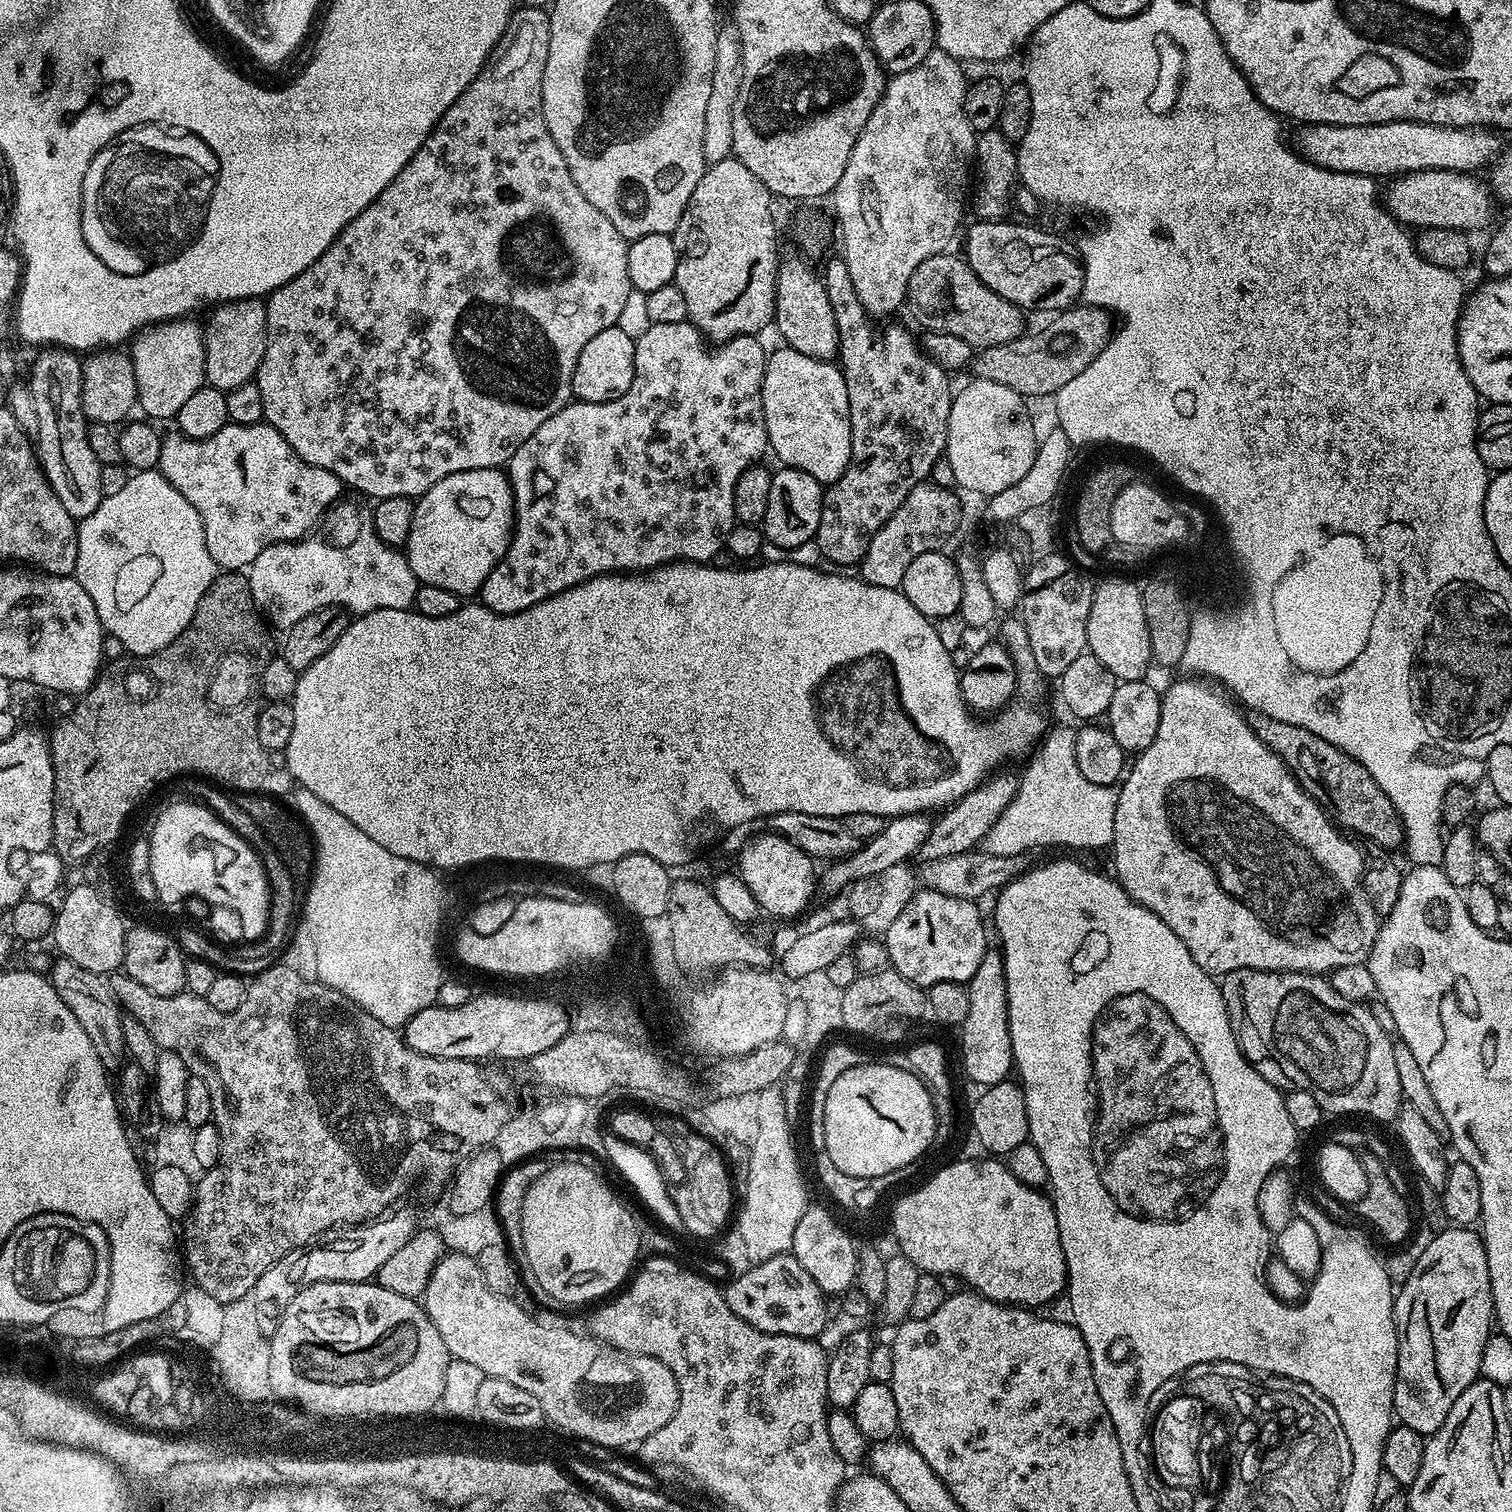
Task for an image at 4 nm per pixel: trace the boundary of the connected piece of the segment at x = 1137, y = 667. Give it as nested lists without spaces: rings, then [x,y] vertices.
[[[1104,580],[1095,585],[1090,606],[1090,618],[1086,622],[1087,651],[1110,670],[1117,681],[1142,680],[1149,674],[1148,667],[1153,667],[1150,650],[1150,626],[1146,626],[1146,610],[1142,610],[1142,588],[1132,580]]]

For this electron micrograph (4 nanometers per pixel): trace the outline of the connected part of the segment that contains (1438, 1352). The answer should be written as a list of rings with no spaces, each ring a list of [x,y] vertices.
[[[1449,1226],[1444,1232],[1433,1235],[1420,1252],[1404,1289],[1394,1296],[1398,1362],[1396,1385],[1392,1391],[1394,1416],[1403,1427],[1414,1430],[1419,1436],[1429,1437],[1446,1422],[1450,1406],[1462,1398],[1462,1390],[1480,1376],[1482,1350],[1494,1328],[1494,1305],[1488,1255],[1479,1231],[1468,1226]]]

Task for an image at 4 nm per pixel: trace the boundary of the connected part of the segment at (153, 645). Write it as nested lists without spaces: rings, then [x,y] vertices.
[[[158,470],[133,471],[119,494],[105,496],[94,514],[79,521],[76,537],[78,562],[74,579],[90,594],[105,633],[136,658],[160,652],[192,625],[202,598],[218,575],[214,558],[206,550],[206,534],[198,510]]]

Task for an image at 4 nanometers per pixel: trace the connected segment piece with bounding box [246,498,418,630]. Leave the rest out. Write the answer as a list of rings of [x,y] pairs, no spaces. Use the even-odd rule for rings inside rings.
[[[347,498],[341,499],[324,513],[318,525],[319,532],[320,536],[309,534],[302,540],[285,540],[266,546],[246,569],[256,607],[262,610],[273,629],[293,628],[306,614],[319,608],[345,608],[349,614],[363,614],[374,610],[411,609],[415,605],[418,581],[410,570],[408,557],[401,549],[392,548],[378,538],[371,507],[363,508],[360,504],[351,504]]]

